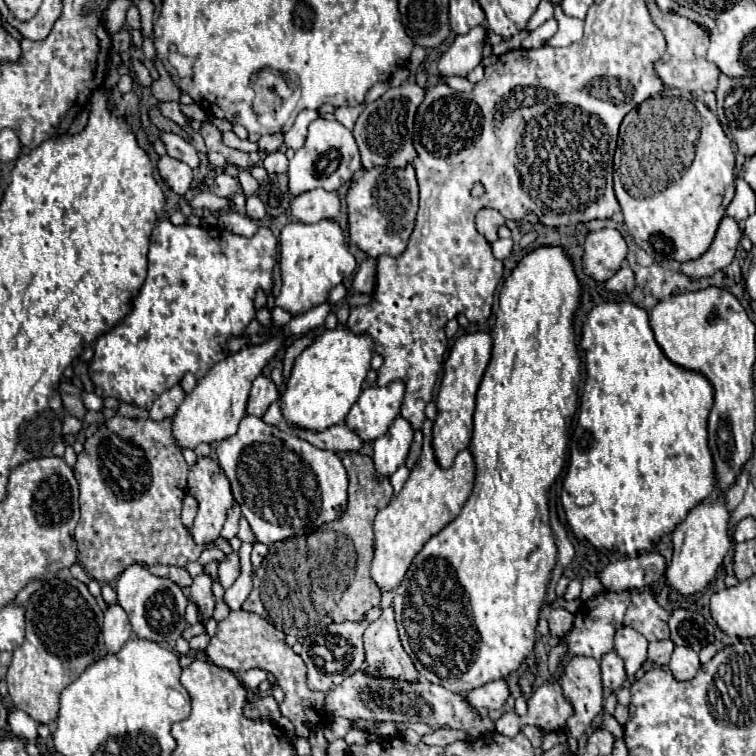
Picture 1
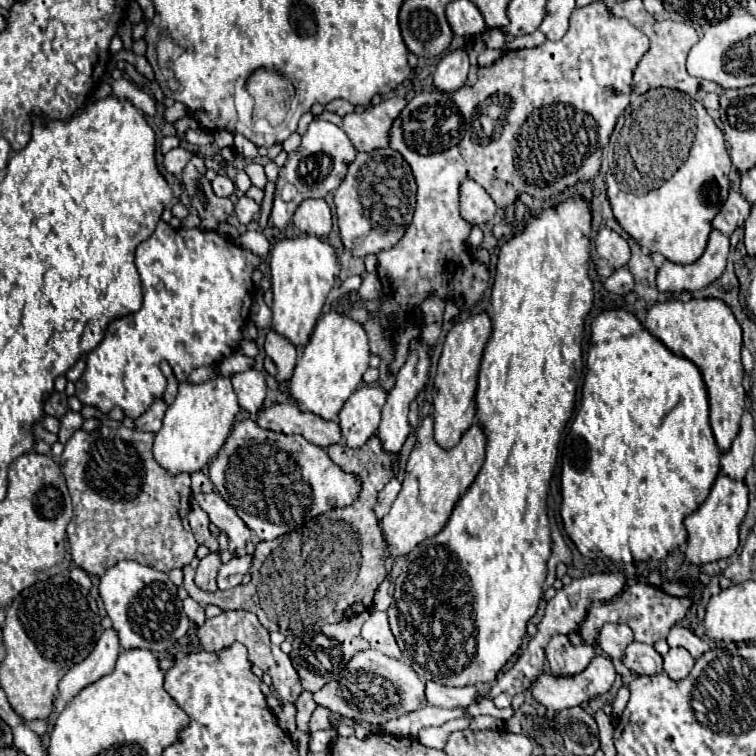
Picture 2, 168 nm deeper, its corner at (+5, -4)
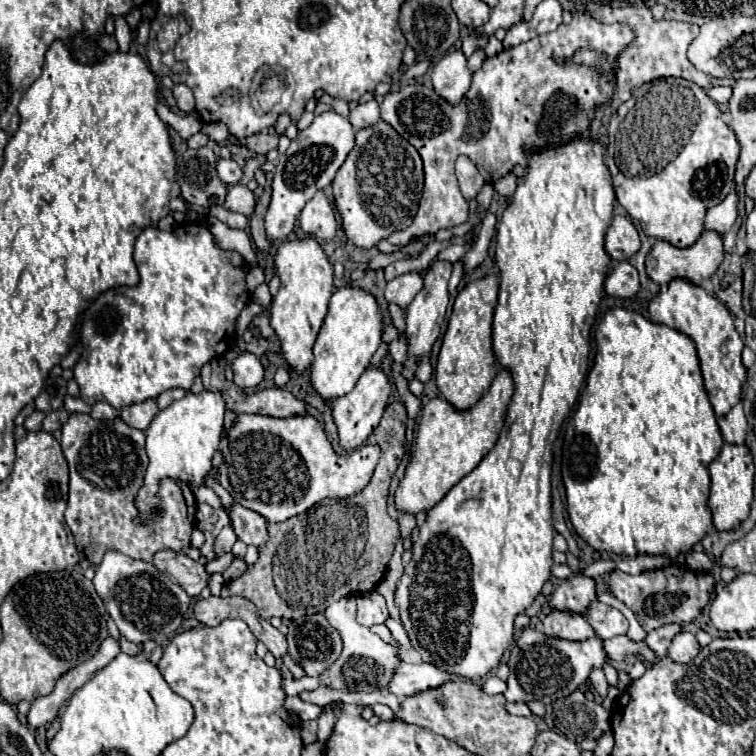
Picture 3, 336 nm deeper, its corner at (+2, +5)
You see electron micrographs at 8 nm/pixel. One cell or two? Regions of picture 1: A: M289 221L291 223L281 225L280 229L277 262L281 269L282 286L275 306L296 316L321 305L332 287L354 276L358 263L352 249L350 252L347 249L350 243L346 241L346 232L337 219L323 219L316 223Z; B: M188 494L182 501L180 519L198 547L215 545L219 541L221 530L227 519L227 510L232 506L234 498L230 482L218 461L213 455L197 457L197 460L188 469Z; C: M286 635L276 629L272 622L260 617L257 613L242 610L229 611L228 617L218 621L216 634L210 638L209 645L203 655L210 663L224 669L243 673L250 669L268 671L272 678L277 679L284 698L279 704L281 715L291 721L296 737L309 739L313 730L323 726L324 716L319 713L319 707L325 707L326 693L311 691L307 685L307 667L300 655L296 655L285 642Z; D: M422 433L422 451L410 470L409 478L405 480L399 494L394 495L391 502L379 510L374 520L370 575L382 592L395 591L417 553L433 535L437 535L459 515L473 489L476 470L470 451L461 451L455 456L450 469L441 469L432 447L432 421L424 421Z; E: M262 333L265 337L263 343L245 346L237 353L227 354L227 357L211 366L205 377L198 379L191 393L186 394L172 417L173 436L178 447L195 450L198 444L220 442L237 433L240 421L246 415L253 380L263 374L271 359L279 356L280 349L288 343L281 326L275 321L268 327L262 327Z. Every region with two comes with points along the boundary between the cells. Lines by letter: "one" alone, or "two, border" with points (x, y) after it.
A: one
B: two, border (188, 494), (197, 502), (197, 512), (188, 528)
C: one
D: one
E: one

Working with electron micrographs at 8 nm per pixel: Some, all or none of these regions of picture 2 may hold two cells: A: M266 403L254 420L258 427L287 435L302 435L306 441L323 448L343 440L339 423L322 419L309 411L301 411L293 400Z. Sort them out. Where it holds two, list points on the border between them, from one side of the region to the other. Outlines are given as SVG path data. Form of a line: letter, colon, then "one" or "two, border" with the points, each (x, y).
A: one

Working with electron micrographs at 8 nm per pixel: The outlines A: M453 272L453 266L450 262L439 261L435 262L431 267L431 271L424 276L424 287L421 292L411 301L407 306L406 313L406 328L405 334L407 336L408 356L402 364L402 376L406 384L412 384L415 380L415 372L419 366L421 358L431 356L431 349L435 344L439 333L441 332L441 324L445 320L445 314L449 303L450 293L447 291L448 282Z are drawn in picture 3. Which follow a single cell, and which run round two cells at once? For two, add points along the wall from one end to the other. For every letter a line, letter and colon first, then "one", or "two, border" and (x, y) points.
A: one

